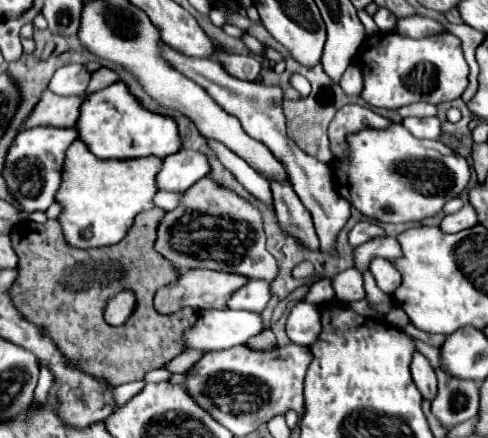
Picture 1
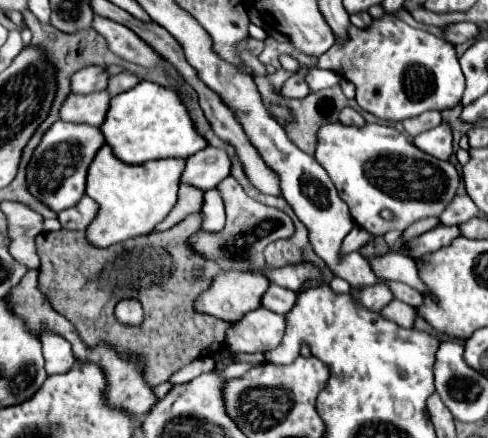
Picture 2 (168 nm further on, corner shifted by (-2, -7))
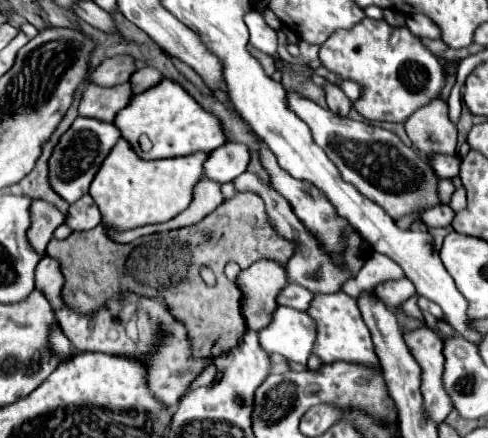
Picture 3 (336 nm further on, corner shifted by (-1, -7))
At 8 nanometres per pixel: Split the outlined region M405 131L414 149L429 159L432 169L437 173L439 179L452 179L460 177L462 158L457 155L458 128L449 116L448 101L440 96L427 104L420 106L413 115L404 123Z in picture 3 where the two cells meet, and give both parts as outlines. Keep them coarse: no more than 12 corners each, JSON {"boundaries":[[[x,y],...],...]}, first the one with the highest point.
{"boundaries":[[[440,96],[404,123],[414,149],[456,155],[458,128]],[[430,155],[439,179],[460,177],[459,155]]]}

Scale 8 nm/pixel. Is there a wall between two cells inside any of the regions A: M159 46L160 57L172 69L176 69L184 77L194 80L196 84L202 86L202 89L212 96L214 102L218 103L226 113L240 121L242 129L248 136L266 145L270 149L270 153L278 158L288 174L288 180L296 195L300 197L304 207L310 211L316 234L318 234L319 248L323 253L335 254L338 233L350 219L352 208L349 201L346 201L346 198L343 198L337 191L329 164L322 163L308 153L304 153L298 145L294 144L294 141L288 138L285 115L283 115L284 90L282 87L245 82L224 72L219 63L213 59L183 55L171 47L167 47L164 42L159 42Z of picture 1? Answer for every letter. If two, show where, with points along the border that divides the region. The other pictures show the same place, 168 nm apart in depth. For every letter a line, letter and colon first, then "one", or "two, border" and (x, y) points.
A: one

